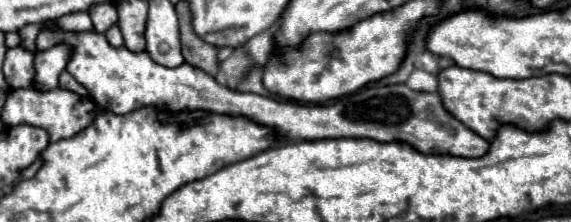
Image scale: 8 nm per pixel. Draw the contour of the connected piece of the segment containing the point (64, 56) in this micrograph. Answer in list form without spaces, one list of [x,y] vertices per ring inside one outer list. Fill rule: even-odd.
[[[56,44],[48,50],[38,50],[34,54],[34,84],[32,88],[36,90],[54,90],[58,86],[58,76],[66,68],[68,60],[72,56],[72,46],[70,44]]]

